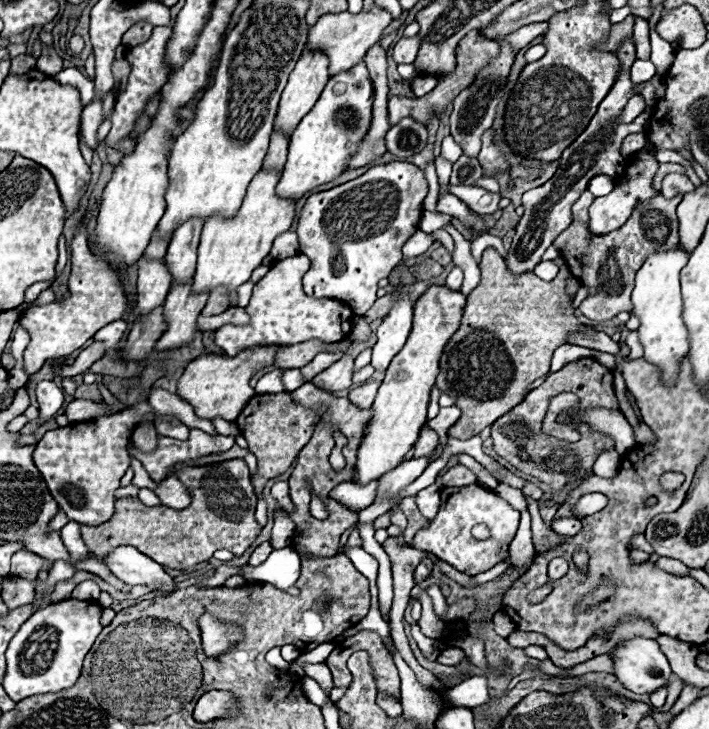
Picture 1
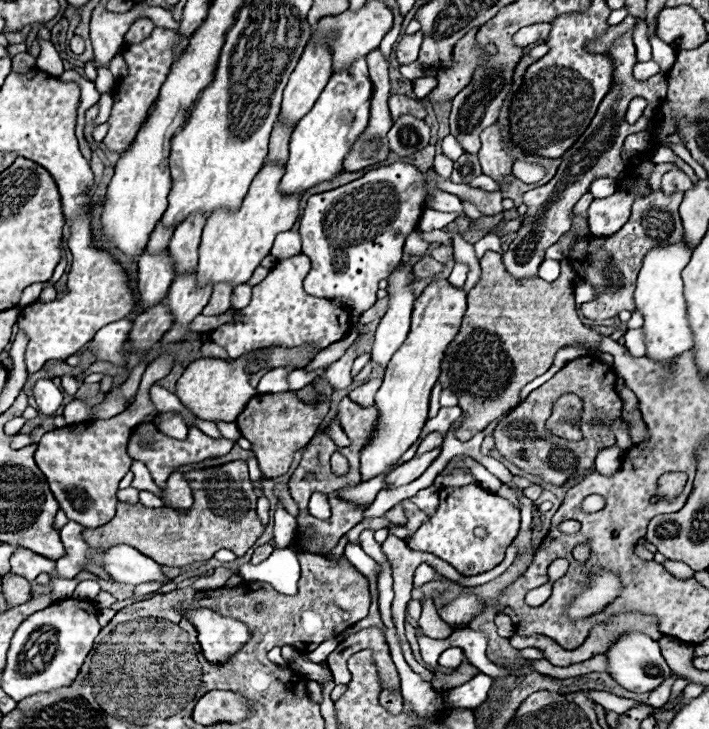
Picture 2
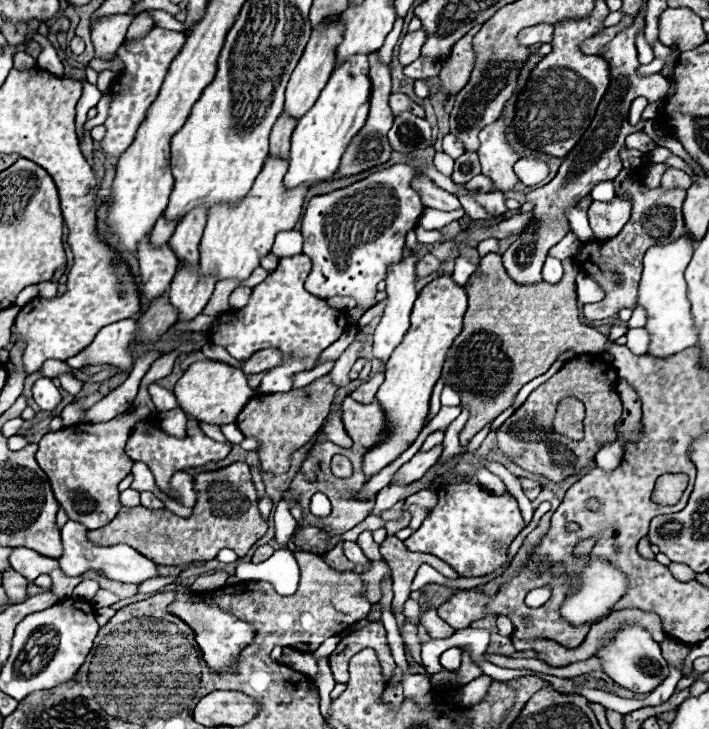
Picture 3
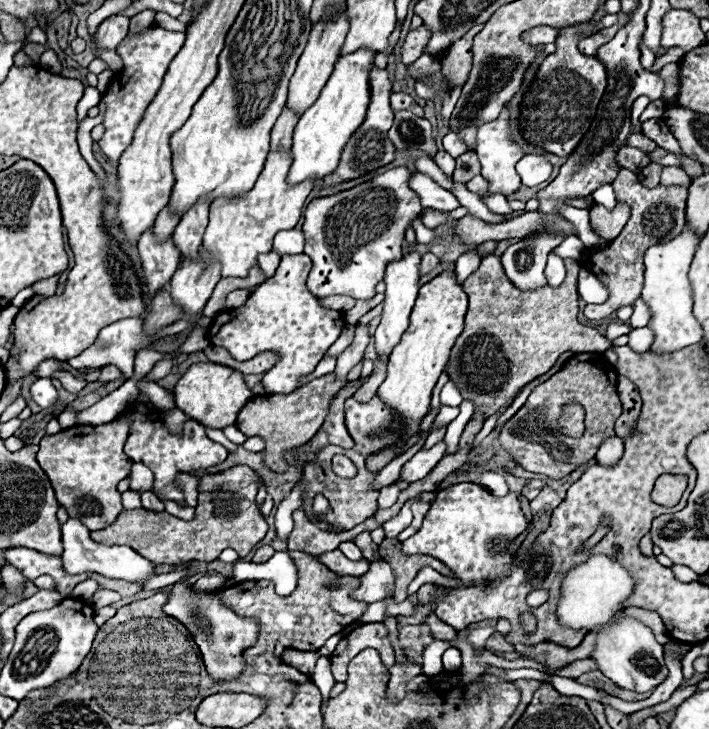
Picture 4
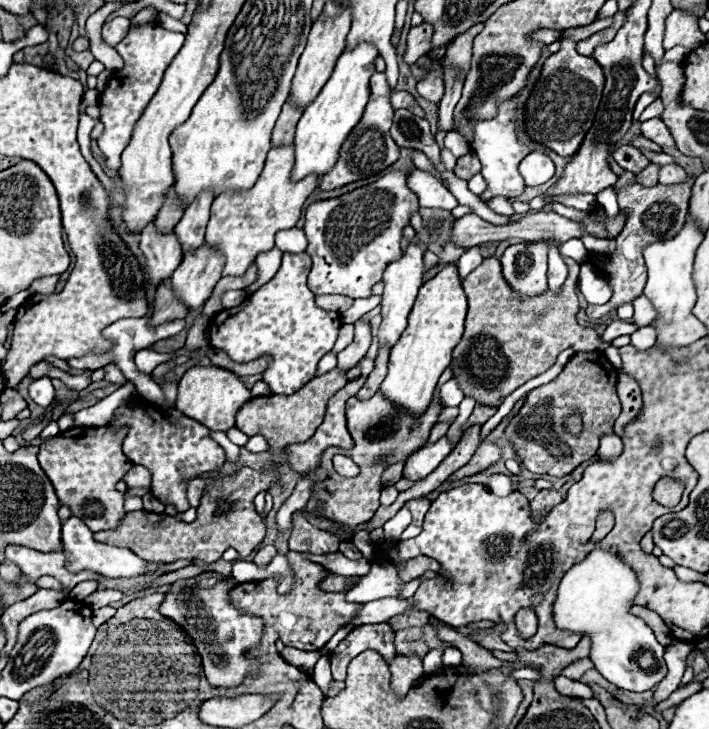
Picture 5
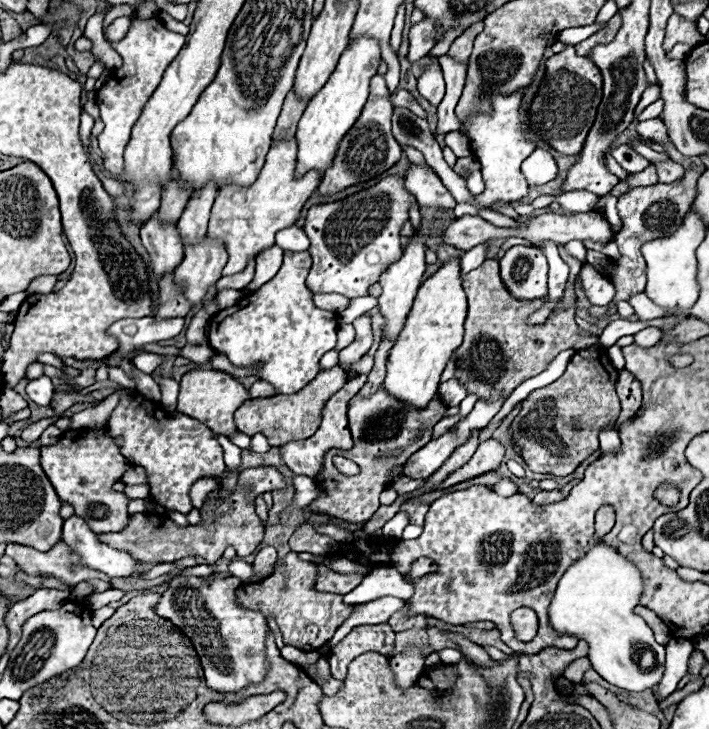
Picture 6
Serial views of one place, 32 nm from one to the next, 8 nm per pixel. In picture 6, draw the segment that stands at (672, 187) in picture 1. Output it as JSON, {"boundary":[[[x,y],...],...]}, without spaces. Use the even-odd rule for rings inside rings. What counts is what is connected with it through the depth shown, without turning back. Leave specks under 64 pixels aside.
{"boundary":[[[656,162],[654,164],[658,168],[658,176],[660,176],[660,182],[662,184],[672,184],[672,182],[680,182],[684,178],[684,168],[676,162]]]}

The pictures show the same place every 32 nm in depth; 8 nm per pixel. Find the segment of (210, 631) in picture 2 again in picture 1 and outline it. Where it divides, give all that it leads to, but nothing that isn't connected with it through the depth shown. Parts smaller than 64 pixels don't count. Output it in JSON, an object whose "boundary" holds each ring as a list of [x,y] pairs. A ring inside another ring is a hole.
{"boundary":[[[204,614],[198,618],[202,630],[202,644],[208,656],[218,656],[242,638],[242,630],[234,624],[222,624],[216,618]]]}

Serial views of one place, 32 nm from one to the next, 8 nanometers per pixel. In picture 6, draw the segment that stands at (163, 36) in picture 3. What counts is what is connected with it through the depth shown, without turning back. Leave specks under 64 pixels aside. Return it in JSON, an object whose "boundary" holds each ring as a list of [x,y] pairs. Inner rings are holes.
{"boundary":[[[158,16],[150,18],[148,22],[134,20],[126,38],[112,44],[112,48],[122,56],[124,64],[118,70],[110,72],[110,78],[106,80],[102,90],[98,90],[98,96],[96,96],[100,118],[106,124],[104,132],[98,136],[98,142],[100,142],[100,150],[104,152],[104,168],[110,174],[114,174],[112,178],[124,180],[124,176],[120,176],[124,168],[122,154],[124,154],[124,148],[128,146],[132,126],[140,118],[142,108],[146,106],[146,102],[150,100],[150,96],[154,94],[154,90],[162,80],[164,70],[178,56],[182,46],[184,46],[184,36],[166,30]]]}

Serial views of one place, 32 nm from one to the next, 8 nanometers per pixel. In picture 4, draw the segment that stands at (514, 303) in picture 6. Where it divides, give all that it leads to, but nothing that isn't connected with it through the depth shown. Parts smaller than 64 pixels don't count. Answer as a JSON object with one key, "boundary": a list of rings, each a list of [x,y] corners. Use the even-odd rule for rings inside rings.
{"boundary":[[[488,254],[482,258],[474,276],[470,276],[462,284],[470,304],[464,318],[464,332],[452,346],[444,372],[448,374],[450,382],[454,382],[456,388],[462,392],[464,400],[470,400],[474,404],[474,414],[460,436],[460,450],[450,458],[442,458],[438,468],[434,468],[424,480],[410,486],[410,490],[406,488],[406,492],[402,492],[402,496],[392,508],[378,510],[376,520],[380,524],[398,516],[402,504],[408,498],[414,498],[420,492],[434,492],[436,486],[450,472],[462,466],[468,460],[472,440],[480,432],[484,422],[490,416],[498,414],[524,384],[548,372],[560,354],[568,350],[572,350],[574,354],[601,353],[612,345],[596,328],[578,322],[576,278],[580,272],[580,264],[572,258],[566,258],[564,266],[566,266],[566,278],[560,286],[552,288],[546,284],[538,290],[520,290],[504,274],[500,258],[496,254]]]}

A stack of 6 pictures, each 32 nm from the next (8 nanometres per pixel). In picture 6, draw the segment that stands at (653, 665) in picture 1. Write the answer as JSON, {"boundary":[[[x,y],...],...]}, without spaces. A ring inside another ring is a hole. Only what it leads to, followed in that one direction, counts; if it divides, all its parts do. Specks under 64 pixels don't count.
{"boundary":[[[596,544],[584,558],[574,562],[558,582],[550,604],[550,620],[558,632],[568,632],[586,640],[592,668],[610,684],[628,692],[644,692],[656,686],[664,676],[664,646],[654,640],[652,630],[640,616],[632,614],[642,592],[642,576],[630,560],[622,558],[614,548]],[[650,650],[654,666],[642,670],[638,652]]]}

